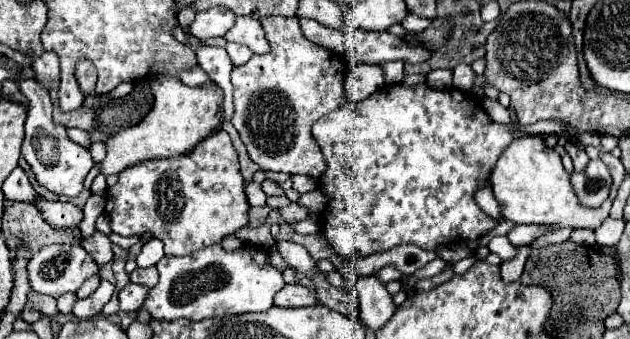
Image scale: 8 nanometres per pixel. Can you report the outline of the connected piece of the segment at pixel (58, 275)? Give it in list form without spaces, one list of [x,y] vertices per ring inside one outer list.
[[[50,244],[50,246],[44,246],[38,254],[34,254],[28,262],[28,280],[32,290],[54,298],[66,292],[76,292],[86,278],[92,278],[92,274],[98,274],[98,264],[82,246]]]

